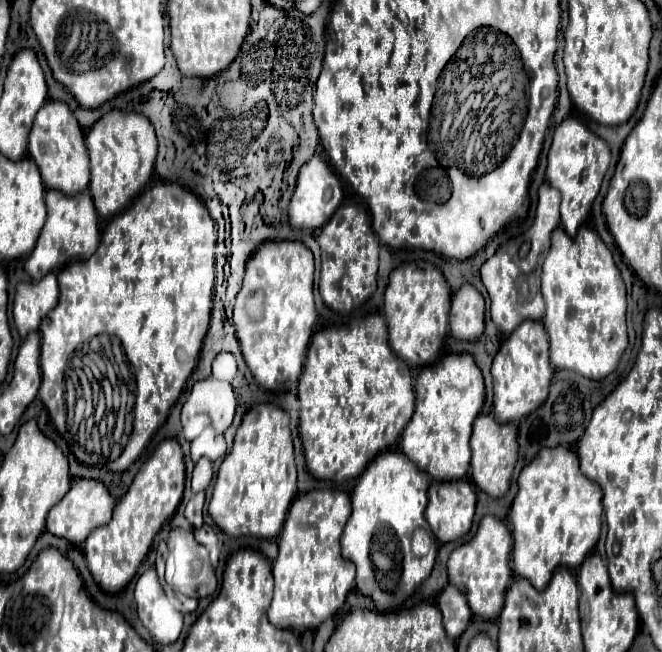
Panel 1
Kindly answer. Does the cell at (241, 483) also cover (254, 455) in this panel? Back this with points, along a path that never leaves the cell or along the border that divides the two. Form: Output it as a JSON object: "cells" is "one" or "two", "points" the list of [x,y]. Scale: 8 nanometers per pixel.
{"cells":"one","points":[[249,469]]}

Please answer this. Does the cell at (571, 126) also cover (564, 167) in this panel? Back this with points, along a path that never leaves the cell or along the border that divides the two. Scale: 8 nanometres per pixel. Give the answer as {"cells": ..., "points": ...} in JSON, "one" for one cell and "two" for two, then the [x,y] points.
{"cells":"one","points":[[562,147]]}

